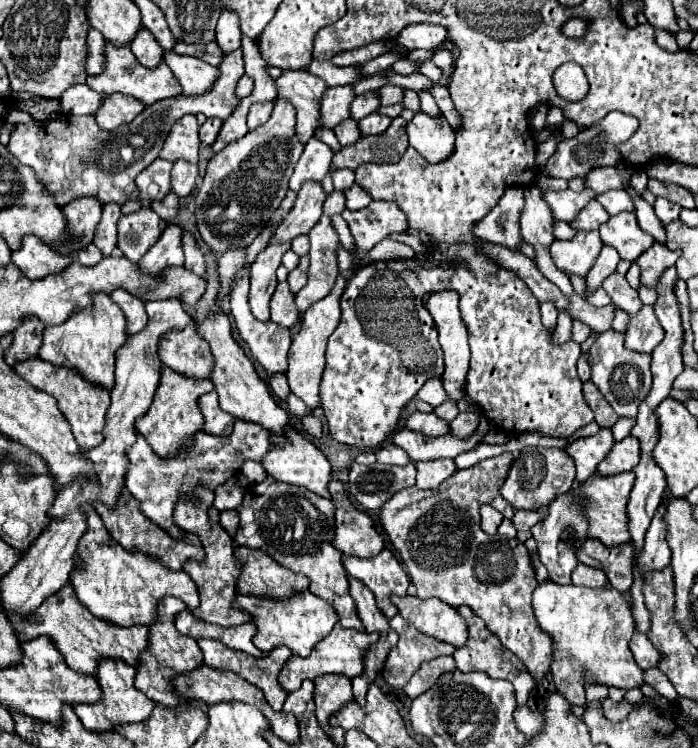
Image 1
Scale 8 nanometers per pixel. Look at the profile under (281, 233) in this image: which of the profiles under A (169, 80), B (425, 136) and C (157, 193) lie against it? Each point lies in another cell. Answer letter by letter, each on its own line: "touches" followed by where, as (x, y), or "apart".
A: apart
B: apart
C: apart

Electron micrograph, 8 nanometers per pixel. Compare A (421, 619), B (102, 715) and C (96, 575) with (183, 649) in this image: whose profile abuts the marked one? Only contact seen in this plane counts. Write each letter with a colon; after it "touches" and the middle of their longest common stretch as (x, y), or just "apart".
A: apart
B: touches (143, 691)
C: touches (162, 600)

